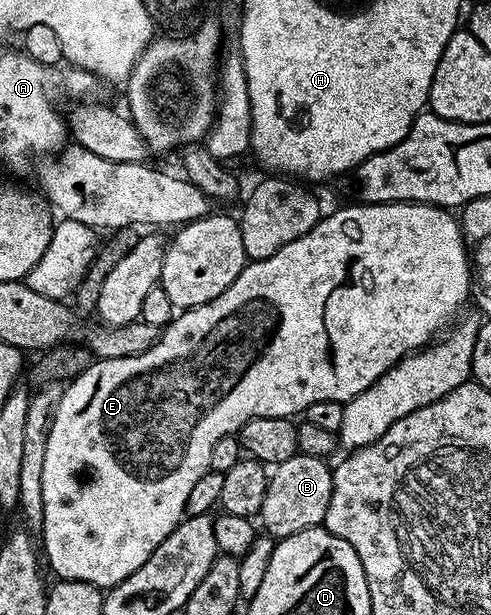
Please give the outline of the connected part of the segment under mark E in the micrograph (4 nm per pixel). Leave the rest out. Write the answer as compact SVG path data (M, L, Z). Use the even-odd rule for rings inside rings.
M360 203L352 206L356 207L340 207L333 215L325 214L314 225L314 229L310 229L310 233L302 233L302 237L298 237L298 241L290 241L290 245L282 245L282 249L278 249L278 253L274 253L274 257L251 260L244 266L242 273L238 273L238 277L234 277L232 284L222 293L218 293L218 297L214 297L214 301L206 301L197 307L181 310L172 322L161 330L160 340L154 345L150 345L150 349L146 349L146 353L138 353L138 357L96 359L85 372L64 387L62 397L58 401L58 409L54 413L54 421L50 425L50 441L46 441L46 462L42 465L42 513L44 514L44 529L42 532L44 549L42 545L42 553L45 558L48 557L48 563L52 566L52 571L56 574L55 578L57 580L86 581L90 585L101 589L107 589L126 581L126 577L130 577L130 573L134 573L134 569L141 567L146 561L146 557L150 557L150 553L154 553L154 549L158 549L158 545L162 545L162 541L166 541L166 537L170 537L172 530L185 518L188 509L186 497L190 497L190 489L198 482L198 477L202 477L202 473L209 471L210 453L214 449L214 445L218 445L218 441L222 441L222 437L236 435L242 429L242 425L246 425L246 421L258 417L282 417L286 419L299 416L310 405L314 405L314 401L349 403L351 399L358 397L358 393L370 389L370 385L374 385L374 381L378 381L378 377L386 374L400 359L405 359L413 351L429 346L449 326L447 323L463 309L464 302L467 299L469 302L470 292L474 287L474 271L470 266L470 251L464 242L461 220L457 216L455 219L452 216L455 214L451 210L435 207L429 203Z

